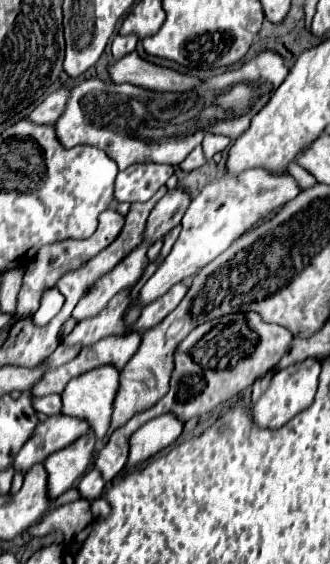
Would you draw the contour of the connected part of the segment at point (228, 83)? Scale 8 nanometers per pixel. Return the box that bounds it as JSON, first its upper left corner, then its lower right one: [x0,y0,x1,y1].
[55,51,289,169]

